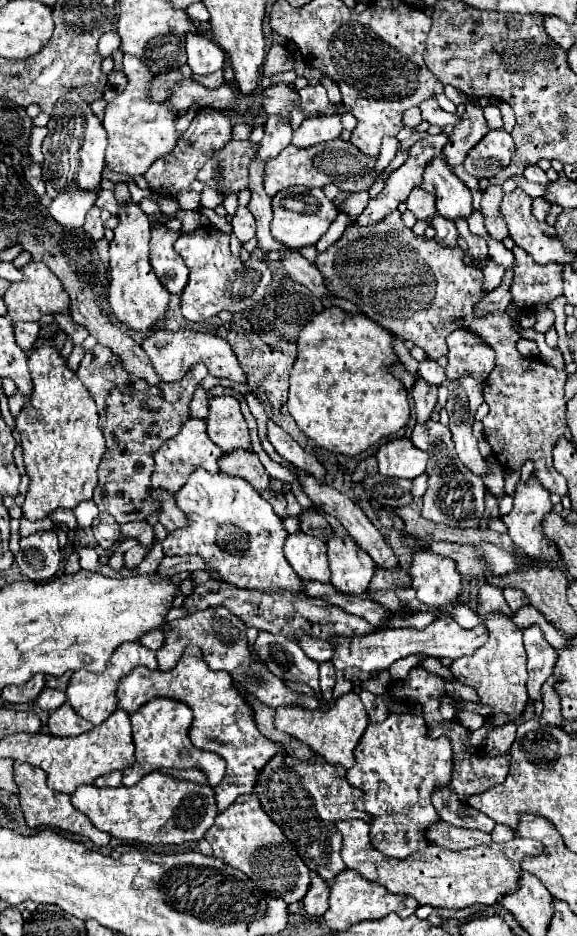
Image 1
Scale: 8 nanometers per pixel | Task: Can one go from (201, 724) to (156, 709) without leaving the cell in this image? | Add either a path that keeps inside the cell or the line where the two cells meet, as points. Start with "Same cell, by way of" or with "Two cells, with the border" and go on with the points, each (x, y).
Two cells, with the border (137, 710), (146, 702), (158, 699), (159, 697), (168, 697), (184, 702), (193, 712), (193, 718), (189, 727), (190, 741)

